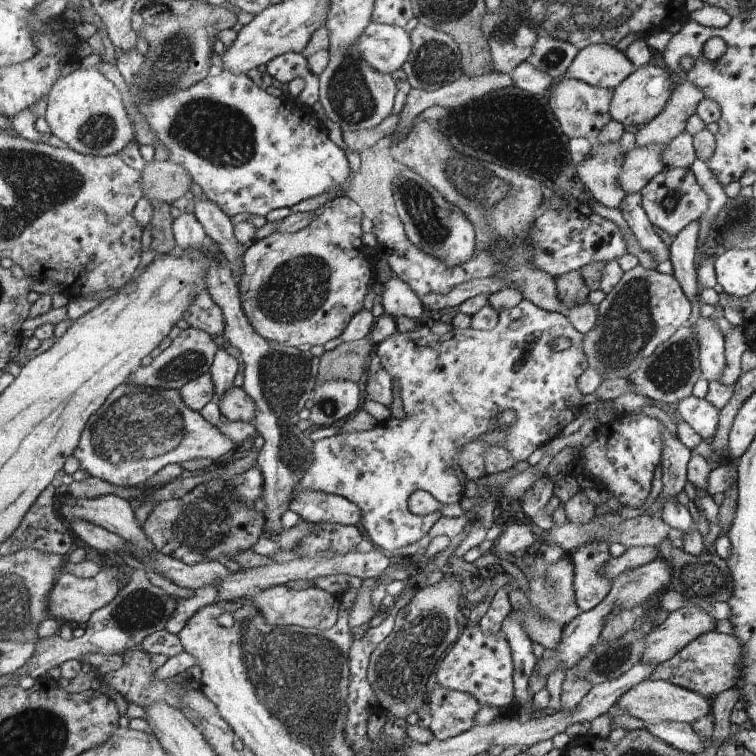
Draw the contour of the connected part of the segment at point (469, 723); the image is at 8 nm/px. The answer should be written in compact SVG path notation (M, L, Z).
M436 685L431 692L430 713L433 718L430 729L438 740L447 741L471 731L482 703L471 692L452 690Z

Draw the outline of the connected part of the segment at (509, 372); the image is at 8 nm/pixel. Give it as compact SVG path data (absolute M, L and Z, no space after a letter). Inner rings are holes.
M524 299L517 307L513 309L505 310L500 315L500 320L498 326L493 328L491 331L475 329L473 326L467 329L461 329L454 327L452 330L440 336L440 334L431 333L428 337L420 338L414 340L412 338L411 332L409 333L398 333L390 336L384 342L378 345L376 353L380 356L382 360L383 368L386 369L390 374L393 374L394 380L401 384L401 396L404 404L404 412L406 417L395 418L390 416L384 422L381 422L376 428L346 433L346 434L336 434L333 437L328 437L317 441L314 444L314 457L315 460L312 466L307 470L307 474L300 481L300 485L293 495L293 500L297 498L300 491L310 489L313 491L324 491L327 493L334 493L345 496L348 500L358 503L358 506L362 507L363 519L362 524L366 528L367 533L371 537L375 546L378 548L386 549L390 552L402 548L402 546L408 546L408 544L414 544L418 540L422 540L424 536L428 536L428 532L434 528L434 524L444 516L441 511L434 511L429 515L416 515L414 512L410 512L410 496L416 492L418 489L422 489L431 493L438 501L444 504L458 504L462 502L464 498L464 488L462 488L462 480L458 478L458 470L451 468L450 459L458 455L459 447L462 446L462 450L466 450L466 446L470 446L470 442L478 442L478 438L482 438L482 434L488 433L490 426L492 426L492 420L502 418L500 414L504 410L511 409L516 412L518 420L516 424L512 426L511 424L503 424L499 430L506 430L507 432L507 446L515 454L515 457L520 460L528 460L536 448L548 444L550 440L563 436L566 426L570 426L582 412L584 412L587 407L582 404L584 402L584 395L582 390L578 388L578 380L580 376L590 368L590 363L587 357L587 352L585 351L585 334L578 330L577 326L571 321L571 318L564 313L558 311L551 311L544 307L534 304L528 299ZM514 320L522 320L522 326L518 330L512 330L512 322ZM559 335L564 335L572 340L573 345L570 349L565 351L556 351L552 342L556 340Z

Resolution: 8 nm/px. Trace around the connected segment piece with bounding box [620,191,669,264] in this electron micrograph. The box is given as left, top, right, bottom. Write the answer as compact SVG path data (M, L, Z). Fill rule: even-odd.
M643 191L630 193L620 209L633 229L633 233L636 234L642 249L652 254L654 264L656 260L660 264L669 258L669 250L662 241L662 236L658 234L657 226L652 222L643 200Z

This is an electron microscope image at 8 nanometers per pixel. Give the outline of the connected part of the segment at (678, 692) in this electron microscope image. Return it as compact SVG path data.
M650 678L633 686L626 694L623 694L622 698L619 698L619 708L625 714L645 720L648 724L661 723L662 721L692 724L699 718L708 715L710 702L694 691L676 686L662 679Z

